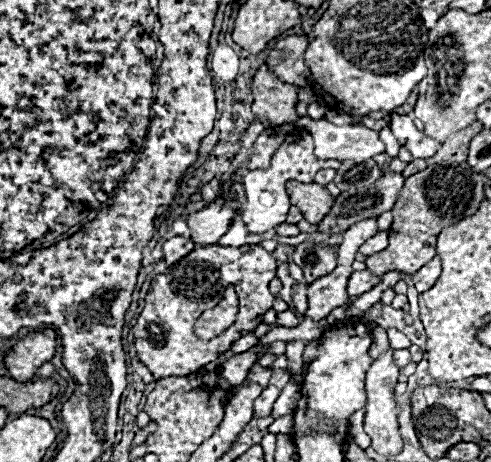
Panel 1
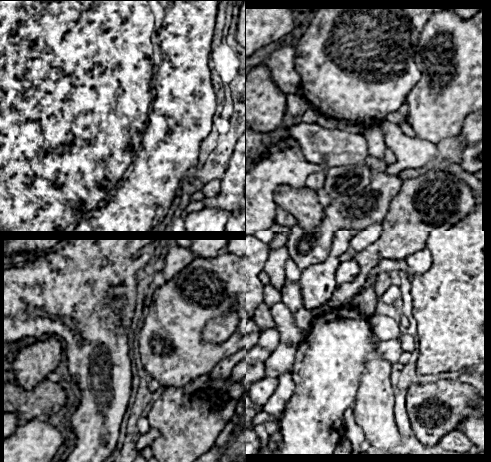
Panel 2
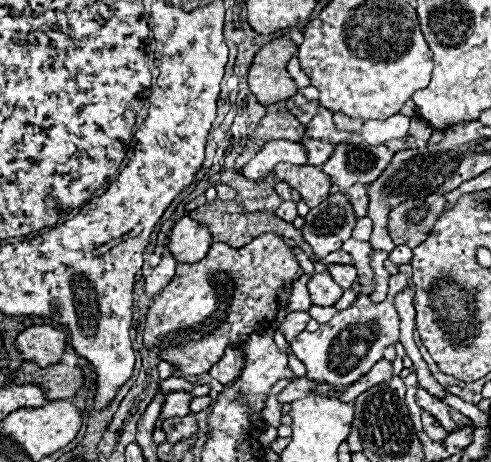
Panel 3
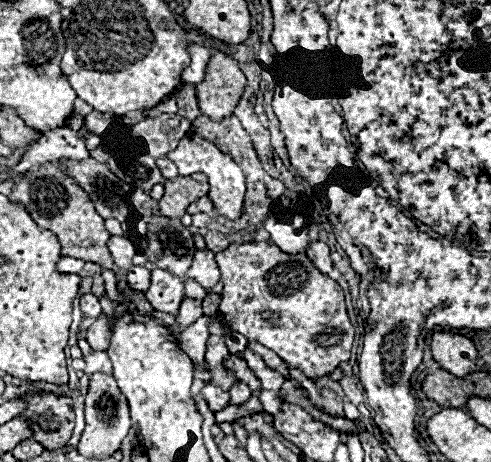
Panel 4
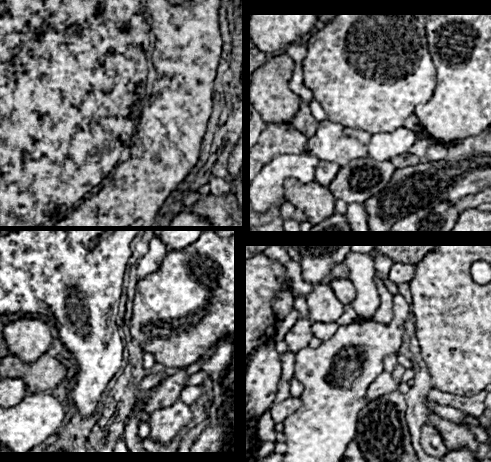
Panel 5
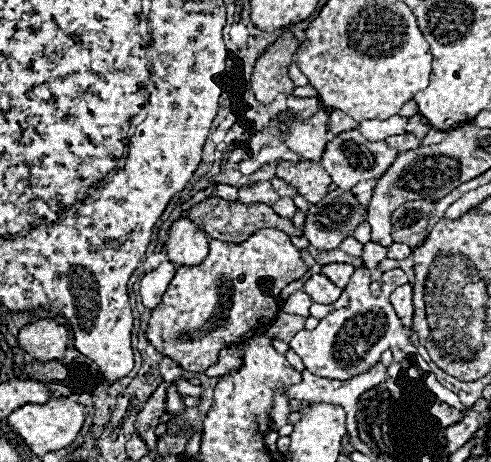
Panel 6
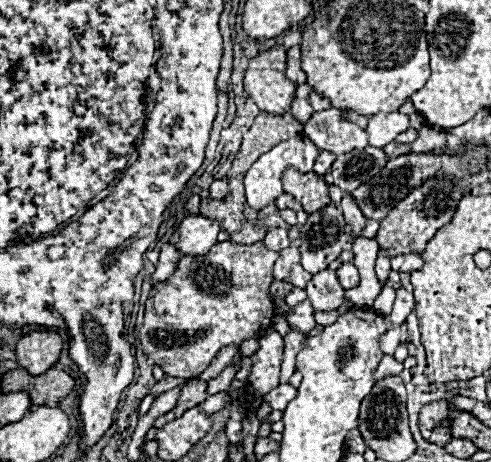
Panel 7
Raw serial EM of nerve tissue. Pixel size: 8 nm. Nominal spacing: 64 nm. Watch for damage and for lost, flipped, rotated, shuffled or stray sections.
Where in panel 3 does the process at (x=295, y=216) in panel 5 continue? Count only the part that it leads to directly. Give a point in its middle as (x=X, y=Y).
(x=283, y=191)

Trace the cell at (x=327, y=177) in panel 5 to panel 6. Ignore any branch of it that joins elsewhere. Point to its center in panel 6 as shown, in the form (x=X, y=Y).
(x=309, y=139)

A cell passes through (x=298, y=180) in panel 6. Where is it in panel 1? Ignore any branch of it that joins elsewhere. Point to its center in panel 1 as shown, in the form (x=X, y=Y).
(x=315, y=201)

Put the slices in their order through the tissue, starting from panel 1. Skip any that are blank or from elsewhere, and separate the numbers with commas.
1, 2, 4, 7, 5, 3, 6

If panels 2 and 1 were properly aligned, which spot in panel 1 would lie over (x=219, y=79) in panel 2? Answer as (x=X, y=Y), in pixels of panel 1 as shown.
(x=220, y=78)

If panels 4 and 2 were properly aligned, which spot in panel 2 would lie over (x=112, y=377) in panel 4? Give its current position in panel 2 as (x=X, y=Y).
(x=370, y=368)

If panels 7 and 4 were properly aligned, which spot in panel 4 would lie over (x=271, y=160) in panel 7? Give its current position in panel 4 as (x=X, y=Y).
(x=219, y=160)

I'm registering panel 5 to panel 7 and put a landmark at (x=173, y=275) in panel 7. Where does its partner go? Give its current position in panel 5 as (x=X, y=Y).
(x=161, y=265)

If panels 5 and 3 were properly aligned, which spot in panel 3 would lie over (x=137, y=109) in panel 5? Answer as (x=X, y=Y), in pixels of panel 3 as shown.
(x=141, y=114)

